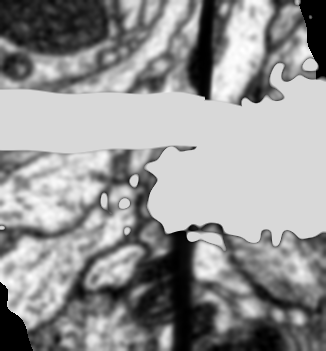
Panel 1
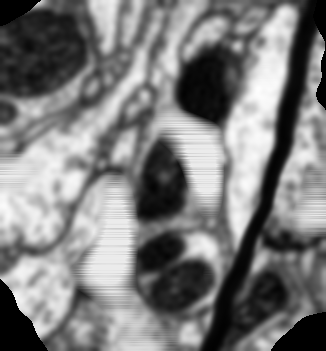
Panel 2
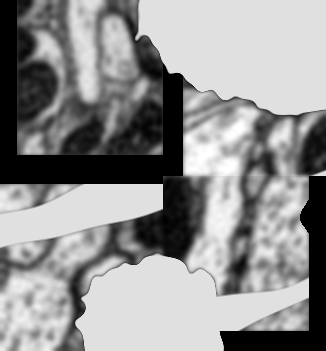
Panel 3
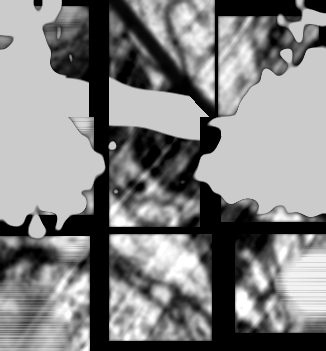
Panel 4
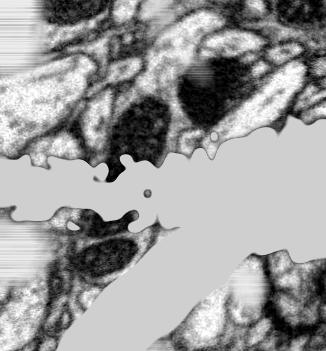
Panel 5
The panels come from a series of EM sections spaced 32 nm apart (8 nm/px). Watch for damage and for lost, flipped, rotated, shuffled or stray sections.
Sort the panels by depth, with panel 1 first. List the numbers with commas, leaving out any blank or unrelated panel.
1, 2, 3, 5, 4

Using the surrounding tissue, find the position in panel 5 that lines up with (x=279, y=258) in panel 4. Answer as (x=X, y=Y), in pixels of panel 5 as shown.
(x=231, y=53)

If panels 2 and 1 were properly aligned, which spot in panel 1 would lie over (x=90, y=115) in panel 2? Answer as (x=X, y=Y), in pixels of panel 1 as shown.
(x=102, y=83)

